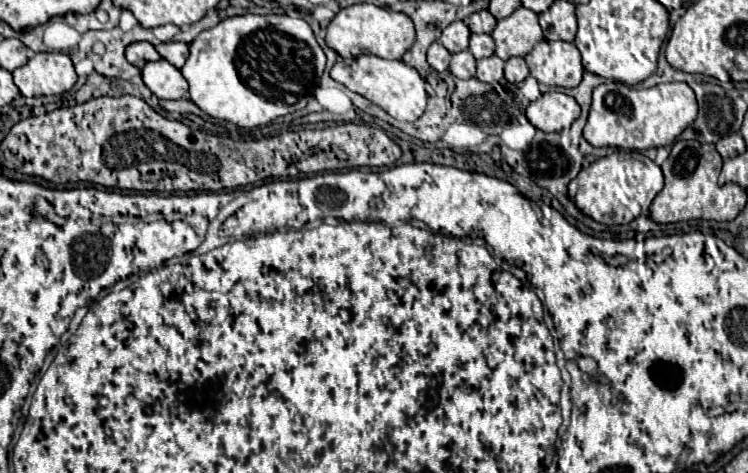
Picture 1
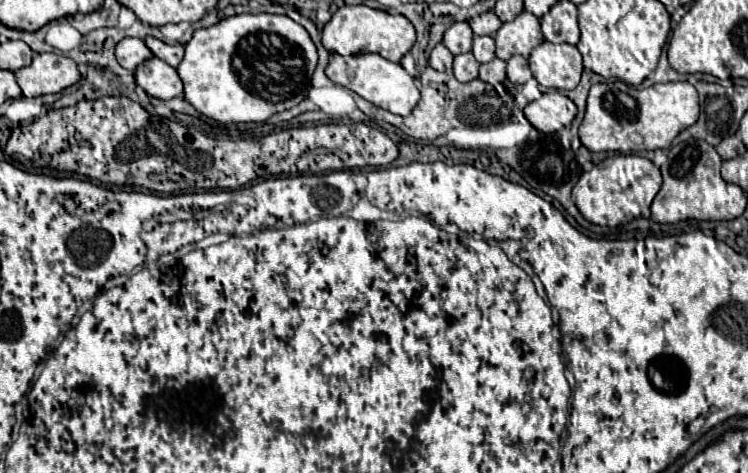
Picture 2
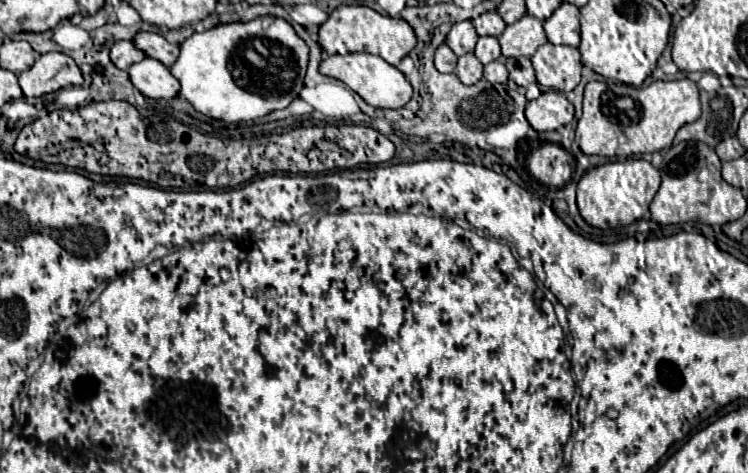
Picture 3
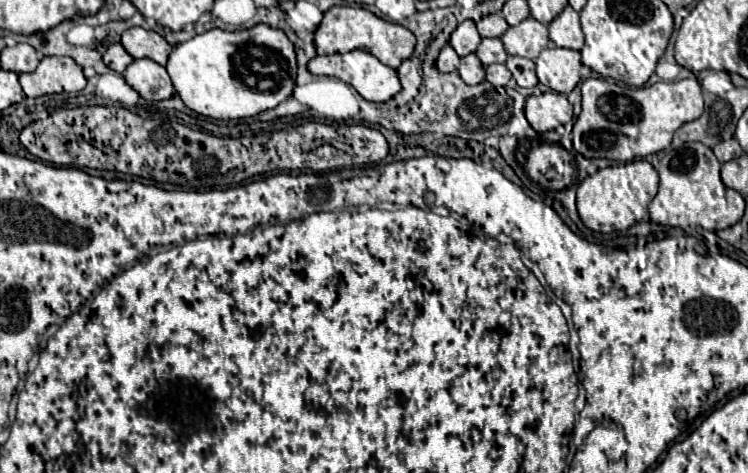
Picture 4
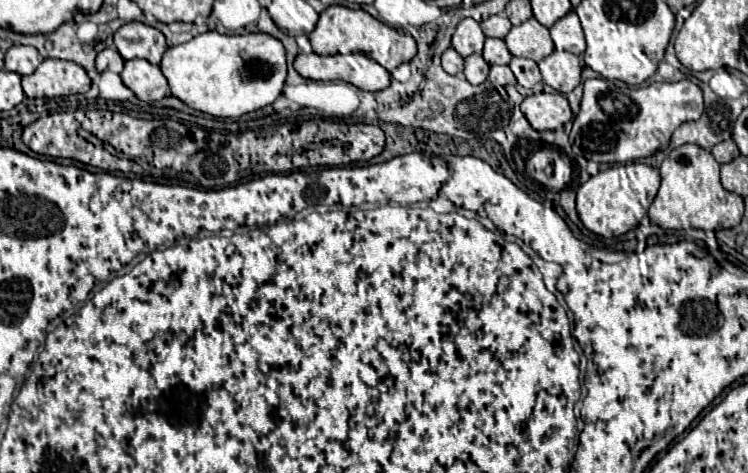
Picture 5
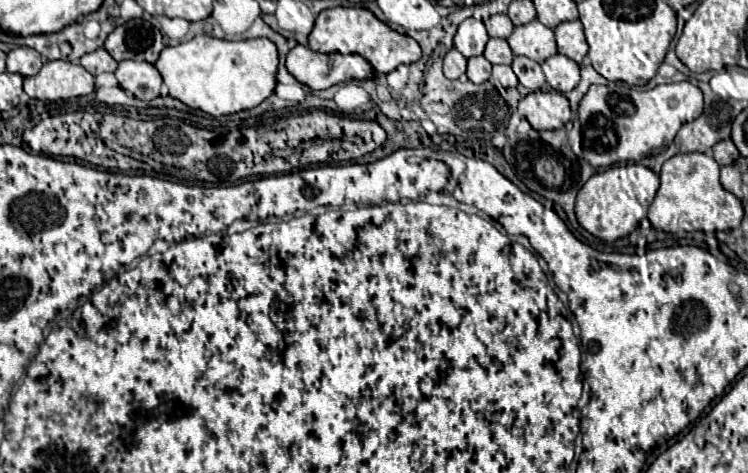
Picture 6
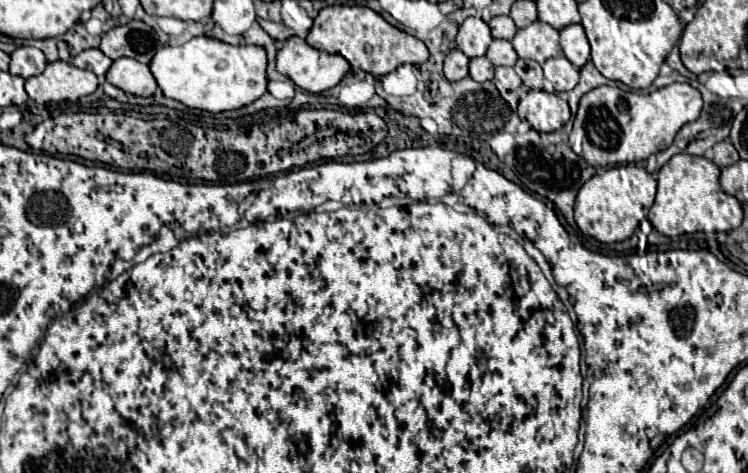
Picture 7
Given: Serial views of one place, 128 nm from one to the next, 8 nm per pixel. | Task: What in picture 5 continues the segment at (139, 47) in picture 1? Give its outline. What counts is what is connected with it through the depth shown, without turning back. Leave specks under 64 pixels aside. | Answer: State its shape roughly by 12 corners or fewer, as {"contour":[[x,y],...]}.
{"contour":[[114,48],[96,56],[96,68],[120,72],[122,56]]}

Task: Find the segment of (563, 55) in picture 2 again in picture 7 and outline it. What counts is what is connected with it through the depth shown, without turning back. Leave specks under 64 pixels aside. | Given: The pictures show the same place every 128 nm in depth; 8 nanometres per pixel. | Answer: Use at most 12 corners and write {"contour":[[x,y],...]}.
{"contour":[[564,56],[544,62],[544,76],[556,92],[578,84],[578,68]]}

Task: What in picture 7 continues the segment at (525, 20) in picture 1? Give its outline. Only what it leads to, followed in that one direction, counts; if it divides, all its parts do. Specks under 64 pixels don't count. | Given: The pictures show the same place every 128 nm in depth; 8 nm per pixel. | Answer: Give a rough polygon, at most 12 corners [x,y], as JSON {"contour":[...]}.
{"contour":[[540,20],[518,30],[520,58],[544,64],[562,54],[558,30]]}

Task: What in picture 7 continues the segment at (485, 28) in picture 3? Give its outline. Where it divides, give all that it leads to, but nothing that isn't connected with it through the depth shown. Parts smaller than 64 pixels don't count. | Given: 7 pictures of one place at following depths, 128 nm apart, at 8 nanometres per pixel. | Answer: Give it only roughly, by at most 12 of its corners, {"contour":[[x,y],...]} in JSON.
{"contour":[[510,16],[488,22],[494,38],[512,40],[516,24]]}

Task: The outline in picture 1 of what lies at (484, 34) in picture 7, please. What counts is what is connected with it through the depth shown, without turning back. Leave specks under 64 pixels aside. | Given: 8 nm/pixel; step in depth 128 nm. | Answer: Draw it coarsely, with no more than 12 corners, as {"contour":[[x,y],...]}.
{"contour":[[462,20],[446,26],[442,46],[452,54],[466,50],[470,30]]}

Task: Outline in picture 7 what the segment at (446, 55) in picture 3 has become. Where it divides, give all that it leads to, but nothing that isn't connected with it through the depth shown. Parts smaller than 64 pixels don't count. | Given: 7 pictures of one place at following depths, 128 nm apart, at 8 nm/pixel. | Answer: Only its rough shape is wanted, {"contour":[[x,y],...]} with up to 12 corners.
{"contour":[[452,50],[444,60],[444,76],[450,82],[468,76],[470,58]]}

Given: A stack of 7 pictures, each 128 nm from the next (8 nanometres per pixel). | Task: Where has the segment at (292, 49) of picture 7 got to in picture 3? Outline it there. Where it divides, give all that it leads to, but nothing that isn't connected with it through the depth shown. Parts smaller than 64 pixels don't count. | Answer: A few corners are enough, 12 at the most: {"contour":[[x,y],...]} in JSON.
{"contour":[[376,54],[324,56],[318,70],[374,108],[412,98],[404,74]]}

